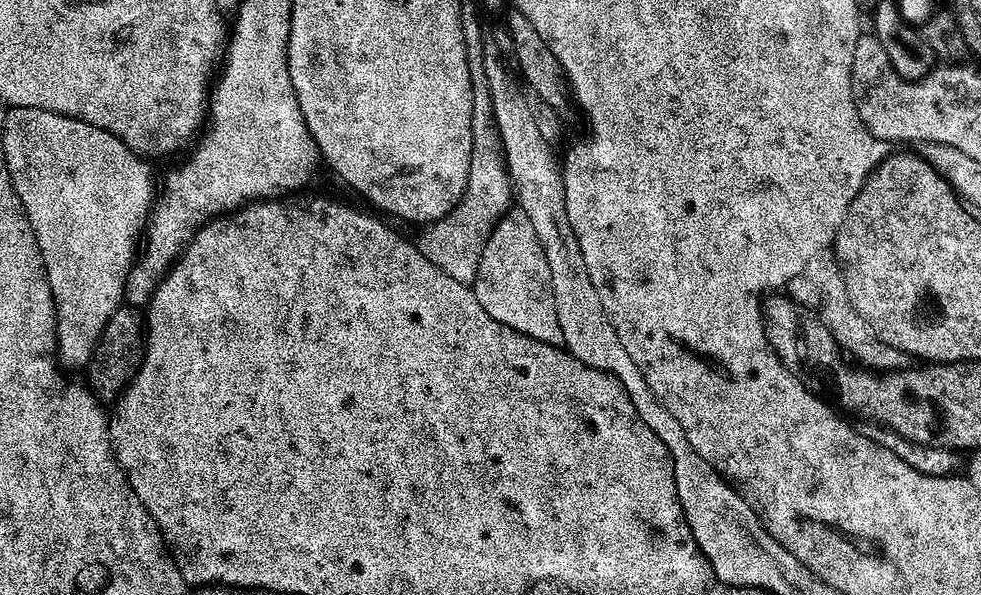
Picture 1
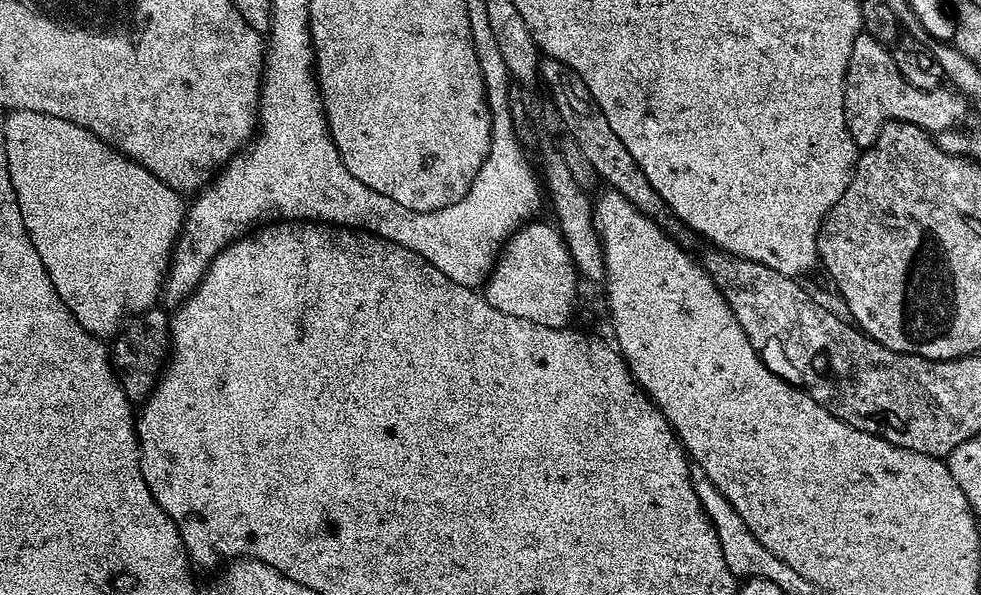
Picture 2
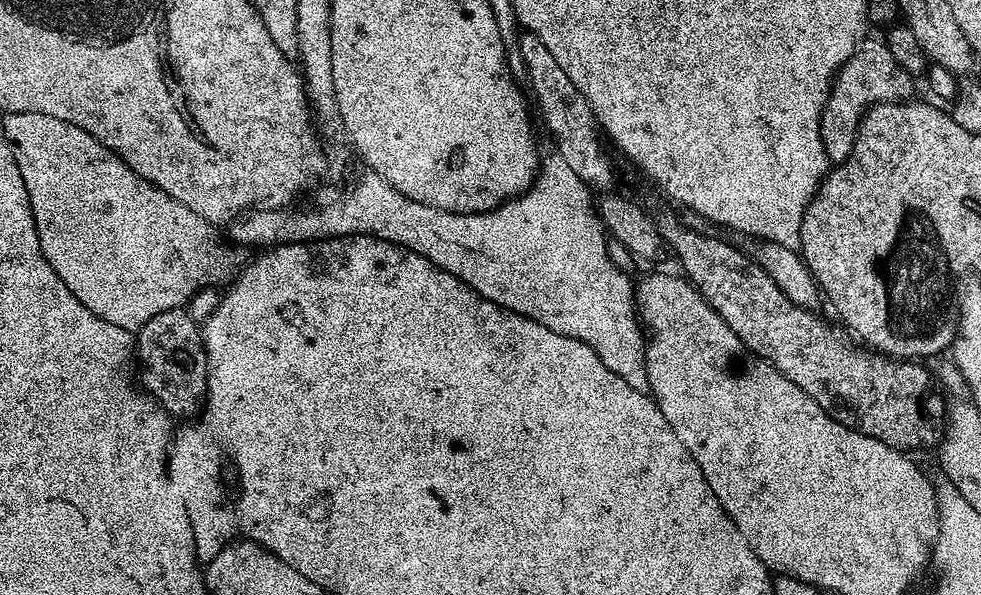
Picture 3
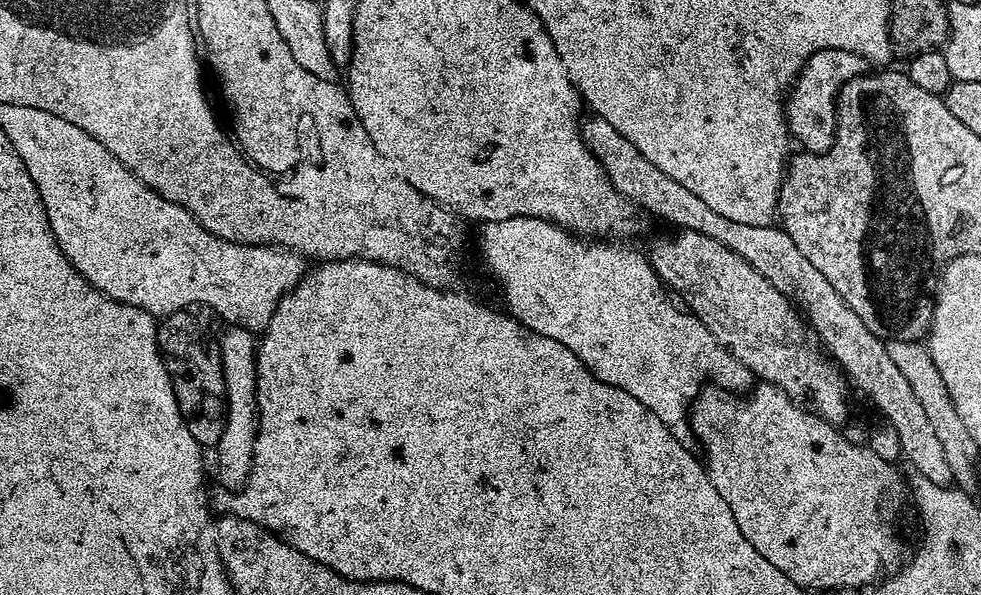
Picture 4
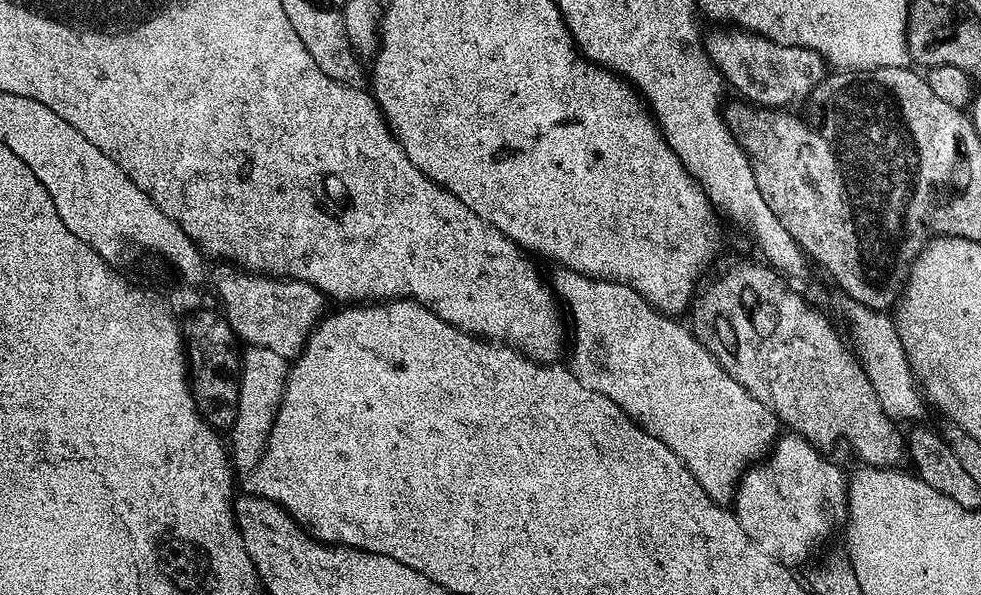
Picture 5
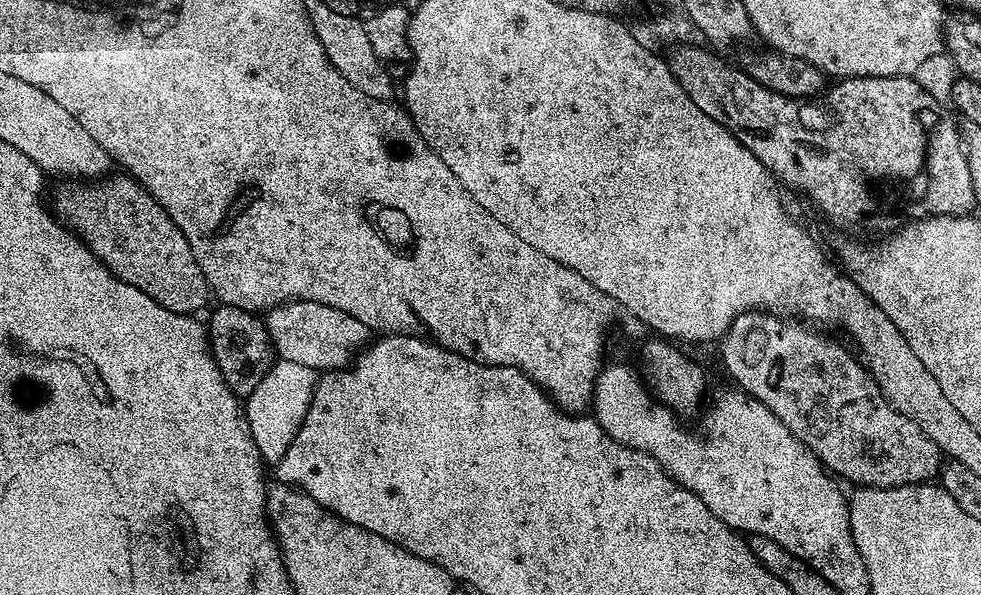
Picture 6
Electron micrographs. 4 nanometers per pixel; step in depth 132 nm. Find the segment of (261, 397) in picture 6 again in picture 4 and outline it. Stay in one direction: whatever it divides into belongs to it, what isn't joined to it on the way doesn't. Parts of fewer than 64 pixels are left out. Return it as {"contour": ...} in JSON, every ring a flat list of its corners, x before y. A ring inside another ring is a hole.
{"contour":[[235,326,225,327,225,332,218,337,220,361,222,362,223,393,226,397,226,415,222,438,217,442,216,480,228,492,243,493,248,485,248,475,252,469,254,458,254,442,256,441,256,426,258,413,256,410,256,350,258,347,257,333,249,328]]}

